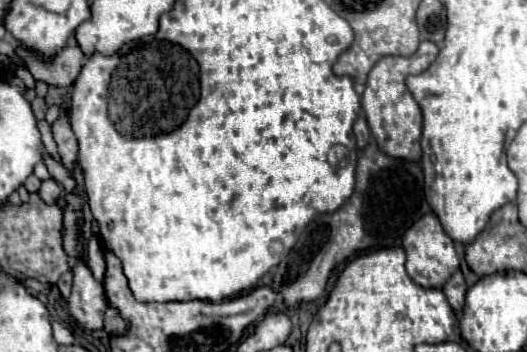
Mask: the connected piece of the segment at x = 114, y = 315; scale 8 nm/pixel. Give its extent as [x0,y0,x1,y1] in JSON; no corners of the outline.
[103,306,127,336]

